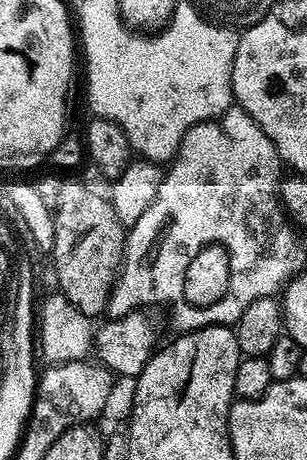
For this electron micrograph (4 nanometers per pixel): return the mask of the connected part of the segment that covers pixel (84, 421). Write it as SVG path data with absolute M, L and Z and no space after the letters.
M84 359L54 364L40 373L37 390L33 397L33 411L25 425L20 444L27 444L25 436L54 436L59 438L68 430L88 425L105 408L109 391L113 388L114 373L100 363L87 364Z

